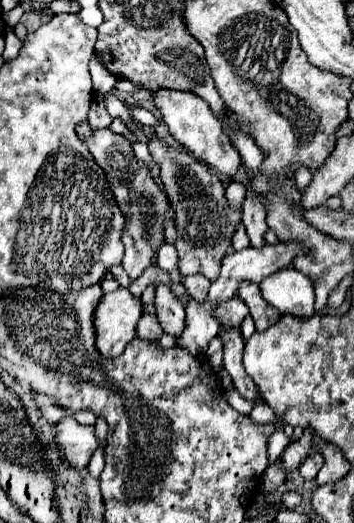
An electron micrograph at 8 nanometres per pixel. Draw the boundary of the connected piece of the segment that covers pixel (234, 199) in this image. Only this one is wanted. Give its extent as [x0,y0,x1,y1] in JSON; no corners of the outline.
[226,181,248,207]

